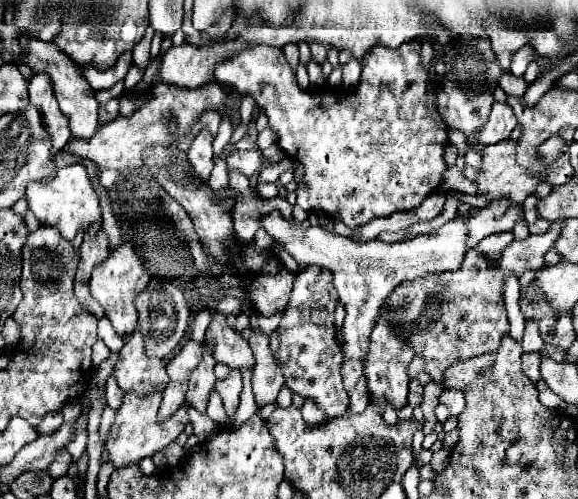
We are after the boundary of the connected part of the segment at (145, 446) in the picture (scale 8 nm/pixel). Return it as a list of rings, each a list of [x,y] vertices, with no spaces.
[[[152,390],[152,394],[146,394],[146,396],[138,396],[138,394],[132,394],[132,392],[124,394],[124,402],[116,410],[116,420],[110,428],[108,440],[104,444],[108,458],[110,458],[110,462],[114,462],[116,468],[136,464],[138,460],[152,456],[154,452],[164,449],[176,440],[180,432],[184,430],[184,426],[188,424],[186,406],[180,406],[180,410],[176,410],[176,414],[172,414],[168,420],[158,422],[156,414],[158,414],[160,402],[162,402],[162,390]]]

